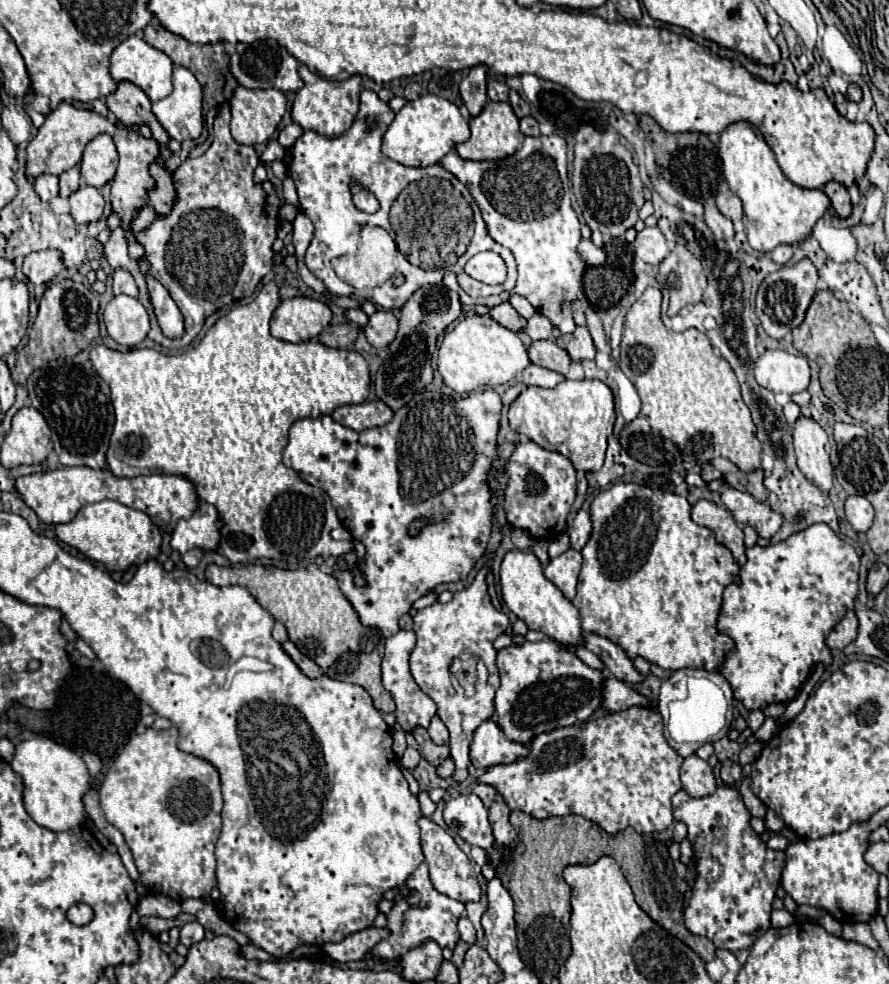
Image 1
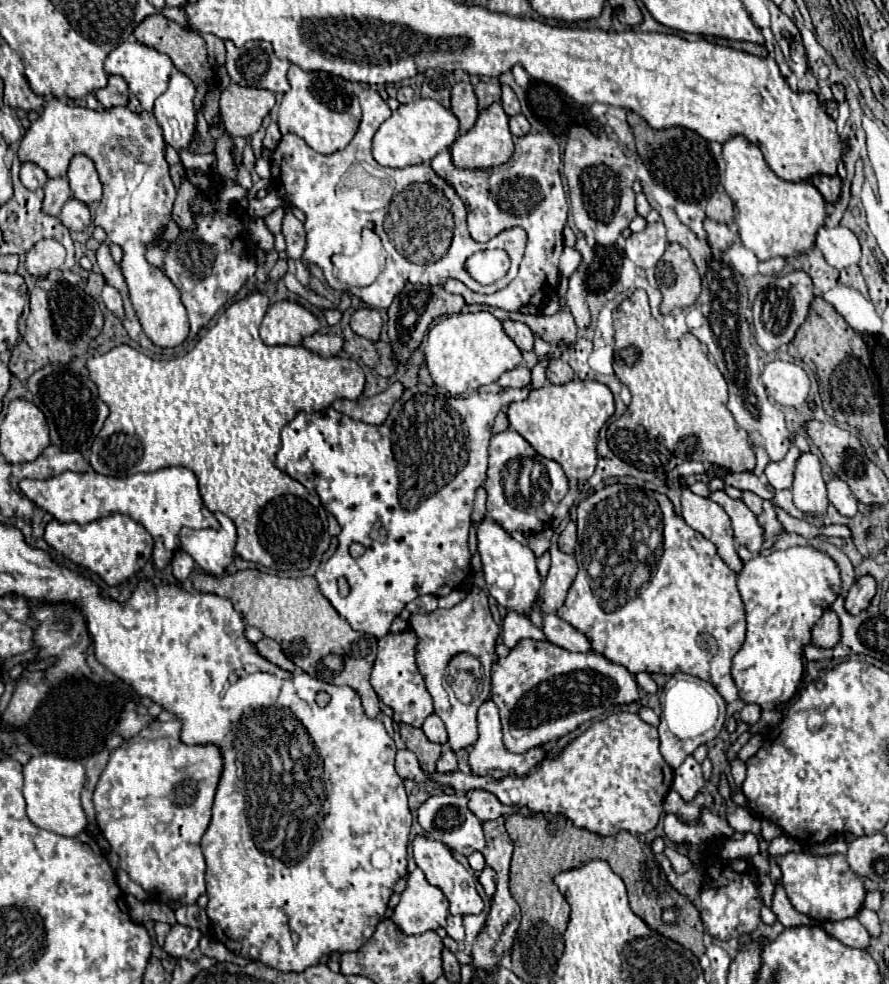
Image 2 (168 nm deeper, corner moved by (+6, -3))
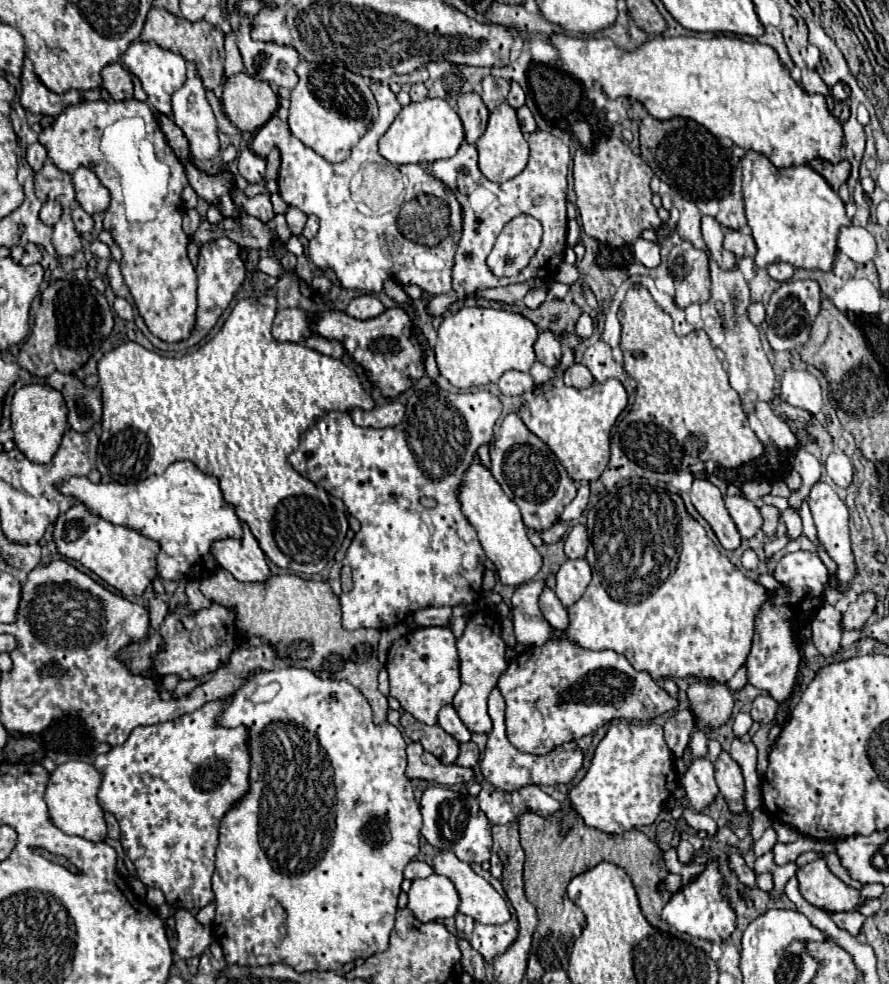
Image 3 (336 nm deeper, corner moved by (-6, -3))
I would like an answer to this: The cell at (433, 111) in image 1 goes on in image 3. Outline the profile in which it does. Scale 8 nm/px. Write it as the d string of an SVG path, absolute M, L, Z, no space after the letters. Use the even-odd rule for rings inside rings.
M425 98L423 102L411 102L397 114L389 130L379 140L379 154L391 164L429 164L441 158L451 158L463 140L465 140L465 134L463 134L463 124L461 124L459 114L445 100Z

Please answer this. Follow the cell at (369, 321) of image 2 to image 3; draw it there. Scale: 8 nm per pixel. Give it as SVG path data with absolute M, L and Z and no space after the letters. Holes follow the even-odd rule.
M363 294L363 296L353 298L345 312L357 320L369 320L369 318L379 316L383 310L385 310L385 306L373 294Z

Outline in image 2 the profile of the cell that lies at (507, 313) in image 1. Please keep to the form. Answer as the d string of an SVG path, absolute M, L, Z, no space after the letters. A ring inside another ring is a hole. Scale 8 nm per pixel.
M503 320L503 330L507 332L507 336L515 342L515 346L519 350L533 350L533 340L535 334L531 332L531 328L523 322L513 322L513 320Z

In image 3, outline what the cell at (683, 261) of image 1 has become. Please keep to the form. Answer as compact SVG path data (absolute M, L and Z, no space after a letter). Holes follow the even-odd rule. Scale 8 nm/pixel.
M683 240L679 246L673 246L667 258L671 268L671 276L675 280L675 304L679 308L687 308L693 302L709 300L709 266L707 254L697 250L691 242Z

